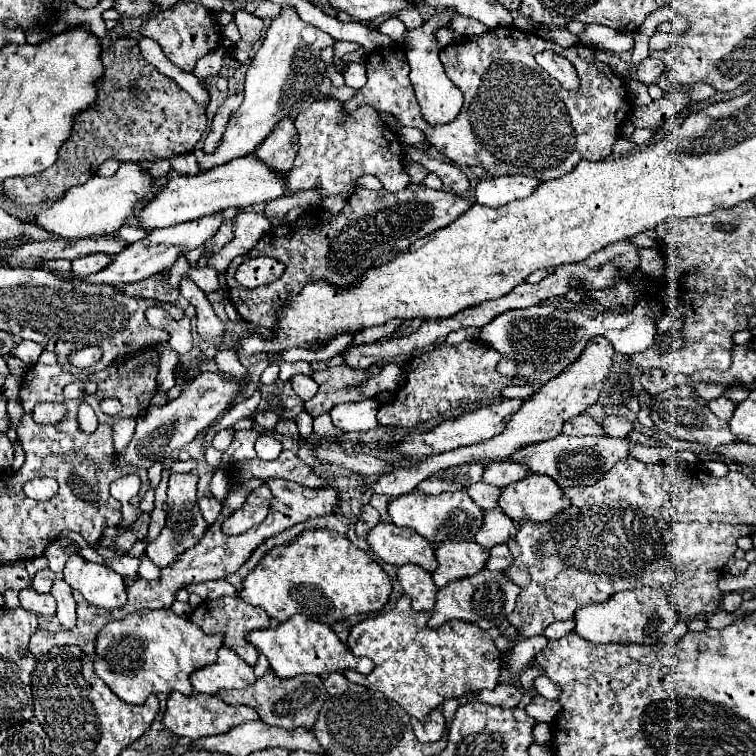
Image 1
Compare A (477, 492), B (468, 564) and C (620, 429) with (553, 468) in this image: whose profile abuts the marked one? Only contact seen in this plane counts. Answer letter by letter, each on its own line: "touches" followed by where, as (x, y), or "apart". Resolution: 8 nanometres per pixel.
A: apart
B: apart
C: touches (616, 437)

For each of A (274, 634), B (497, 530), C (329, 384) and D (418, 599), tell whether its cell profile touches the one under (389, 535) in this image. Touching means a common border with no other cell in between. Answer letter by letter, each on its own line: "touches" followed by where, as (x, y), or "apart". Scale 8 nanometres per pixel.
A: apart
B: apart
C: apart
D: touches (417, 565)

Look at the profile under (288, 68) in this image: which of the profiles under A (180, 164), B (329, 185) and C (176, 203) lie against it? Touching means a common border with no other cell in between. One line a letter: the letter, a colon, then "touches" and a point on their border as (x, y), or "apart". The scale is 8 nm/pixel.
A: touches (196, 162)
B: touches (317, 98)
C: touches (227, 163)

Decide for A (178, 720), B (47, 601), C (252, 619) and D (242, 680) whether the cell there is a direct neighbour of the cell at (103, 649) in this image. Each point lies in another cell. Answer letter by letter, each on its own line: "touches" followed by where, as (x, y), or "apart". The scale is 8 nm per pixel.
A: touches (182, 693)
B: apart
C: touches (205, 632)
D: touches (203, 667)

